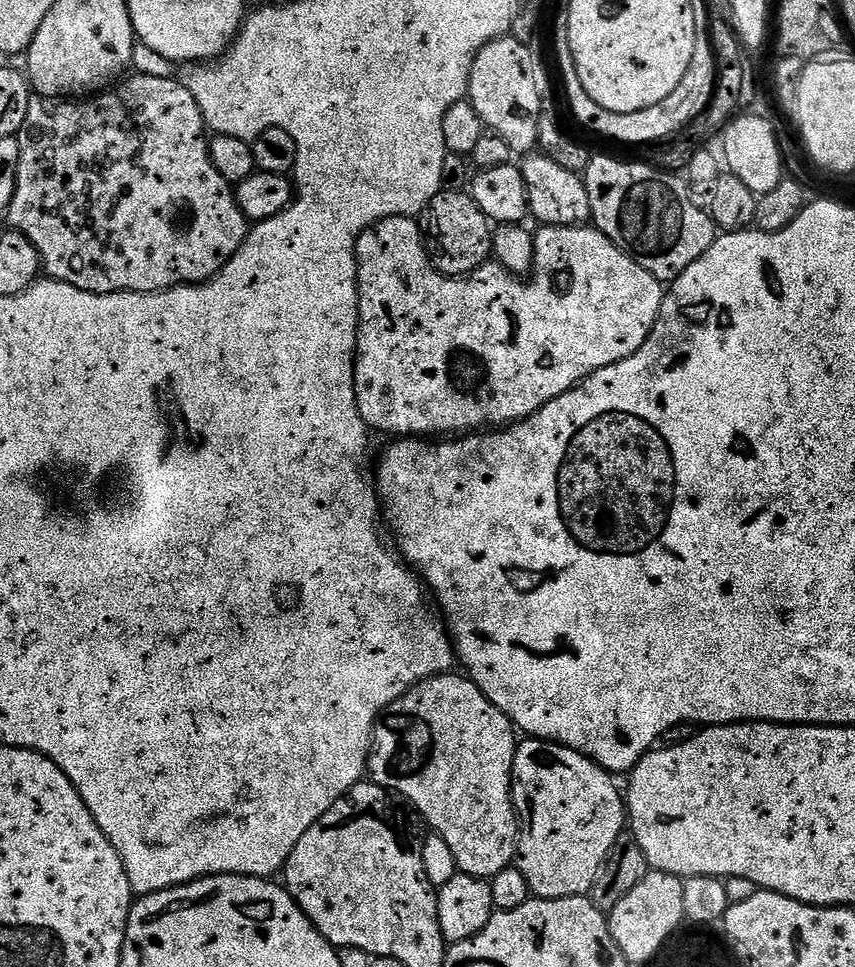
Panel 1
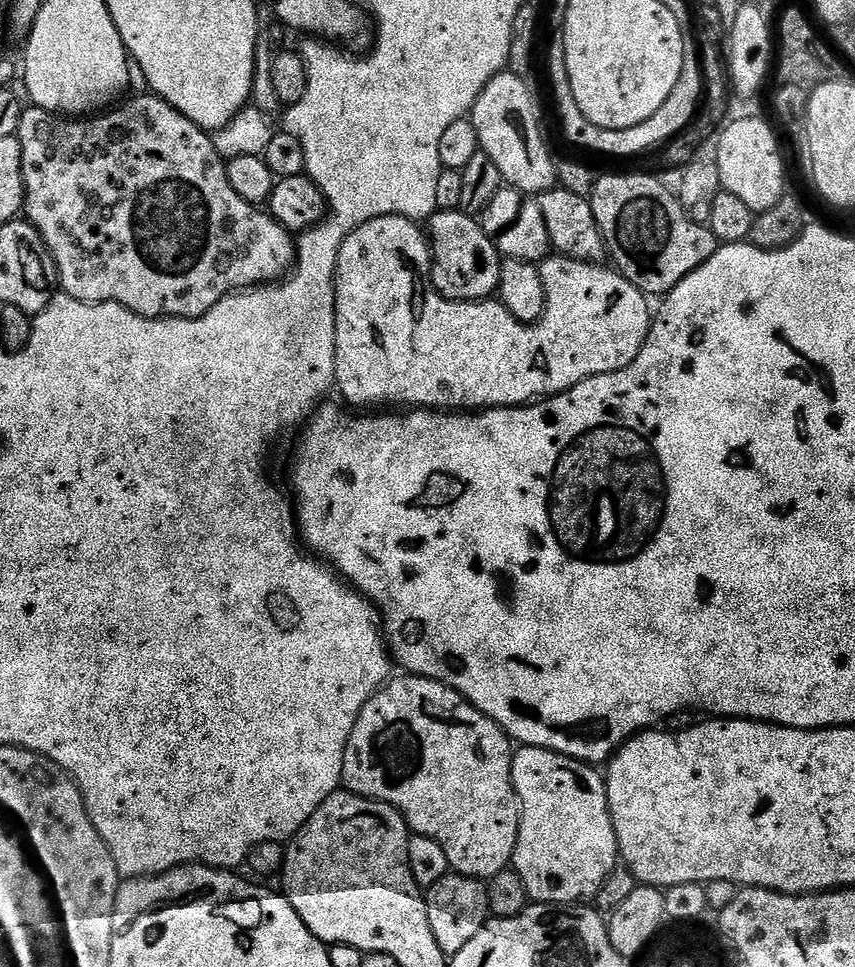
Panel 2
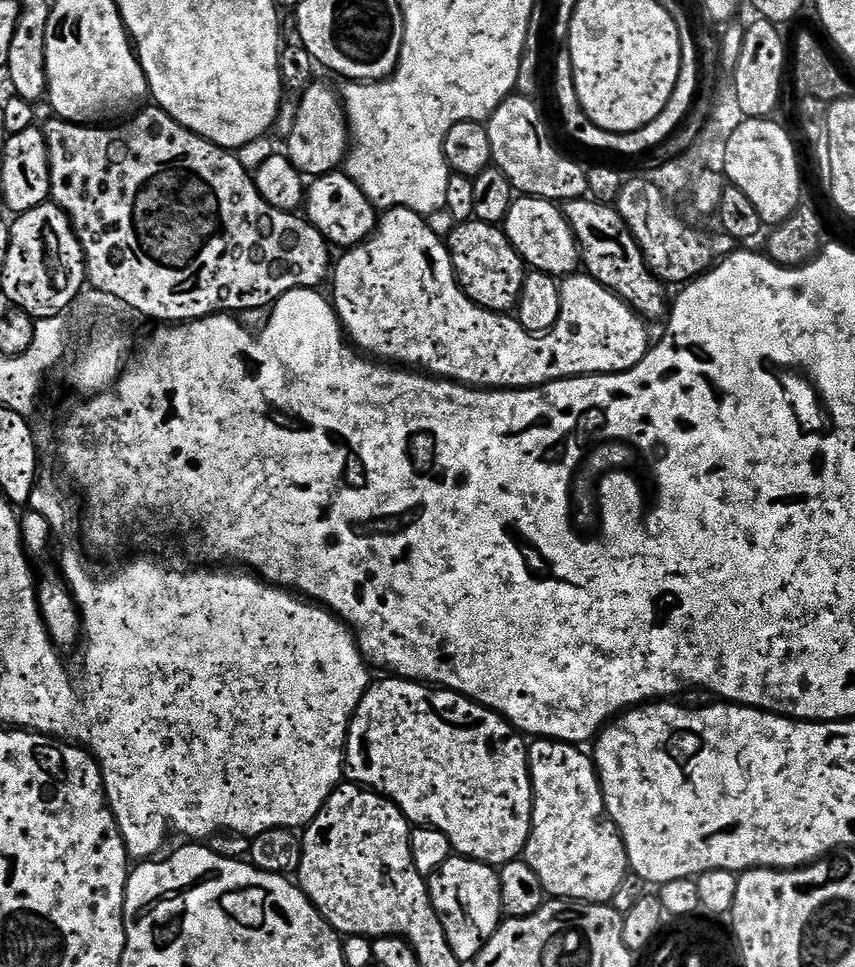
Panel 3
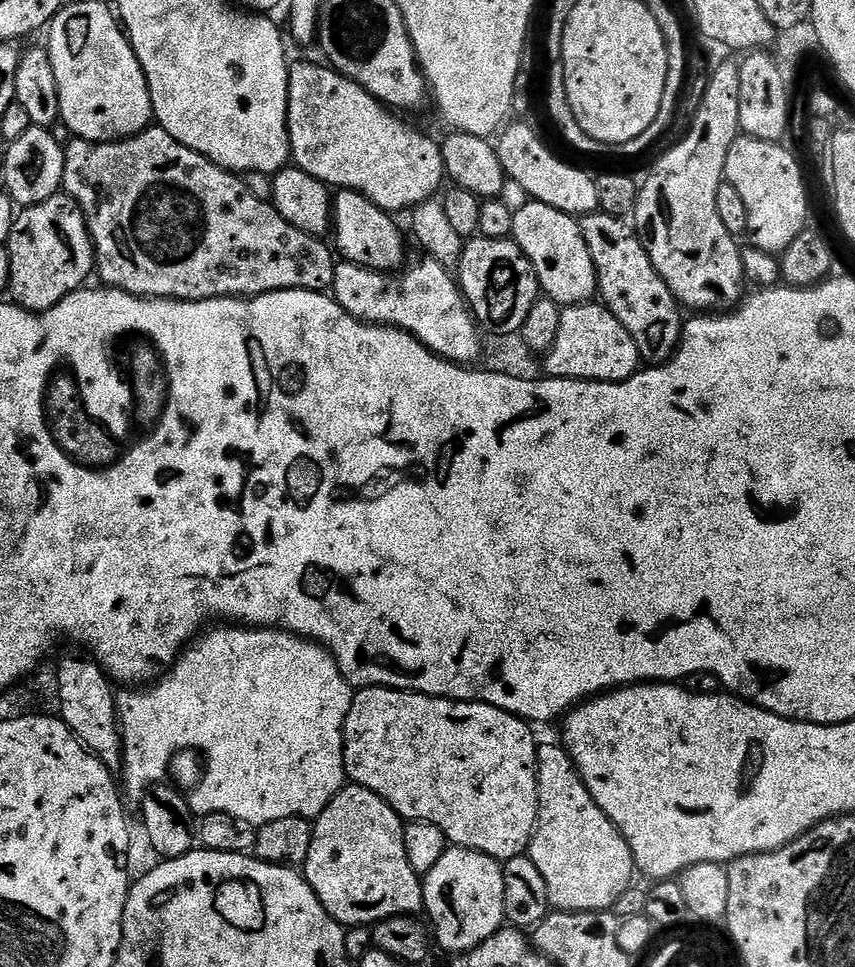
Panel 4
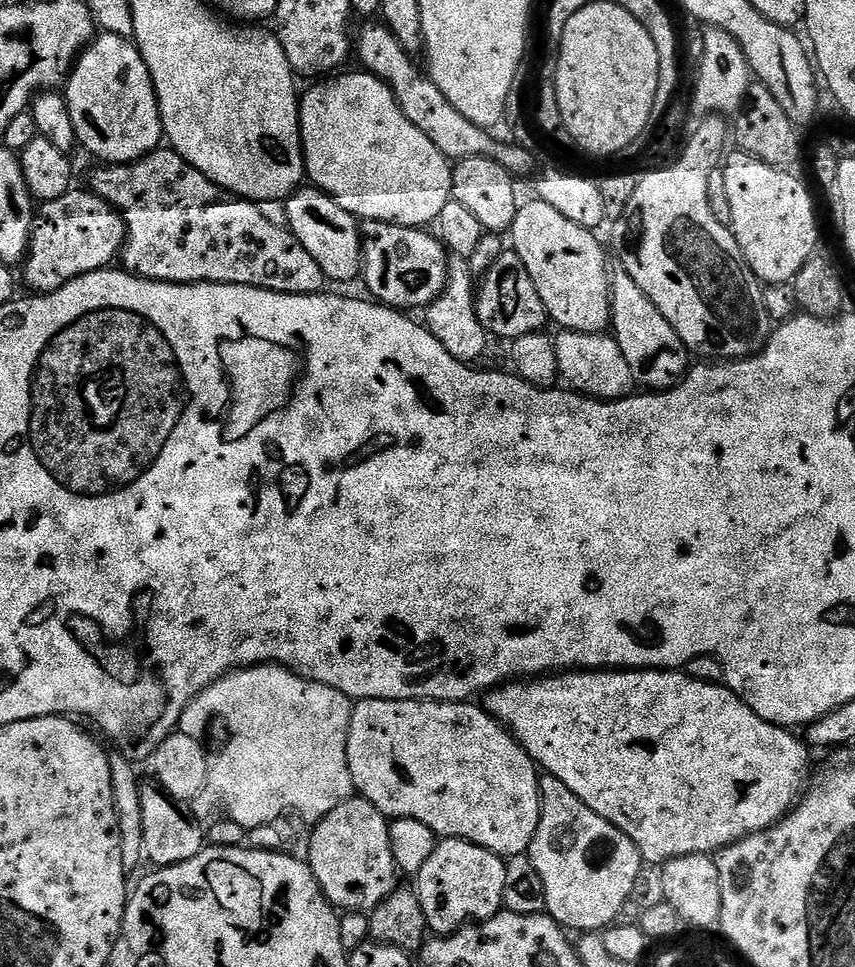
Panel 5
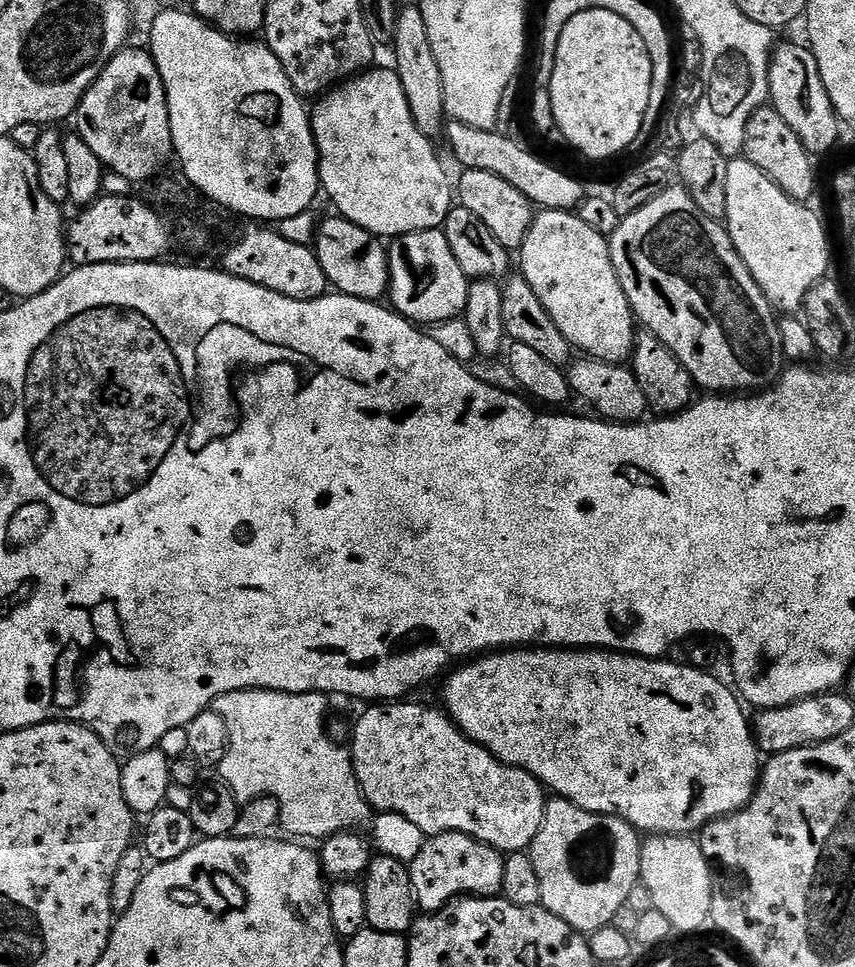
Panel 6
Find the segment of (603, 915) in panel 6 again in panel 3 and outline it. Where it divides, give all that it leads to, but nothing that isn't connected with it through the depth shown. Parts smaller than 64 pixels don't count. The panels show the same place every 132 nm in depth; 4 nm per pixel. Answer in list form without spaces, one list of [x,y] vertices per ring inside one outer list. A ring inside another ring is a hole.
[[[536,738],[531,741],[528,750],[528,773],[532,776],[532,829],[522,859],[530,866],[530,870],[534,870],[534,874],[538,874],[538,879],[541,880],[544,891],[549,897],[557,900],[581,900],[587,904],[607,904],[611,902],[614,894],[618,894],[618,886],[622,886],[624,879],[629,876],[630,869],[624,840],[620,836],[620,831],[614,826],[614,822],[608,817],[608,811],[604,805],[602,786],[596,773],[593,757],[589,753],[587,756],[584,750],[581,750],[575,744],[562,744],[555,740]]]

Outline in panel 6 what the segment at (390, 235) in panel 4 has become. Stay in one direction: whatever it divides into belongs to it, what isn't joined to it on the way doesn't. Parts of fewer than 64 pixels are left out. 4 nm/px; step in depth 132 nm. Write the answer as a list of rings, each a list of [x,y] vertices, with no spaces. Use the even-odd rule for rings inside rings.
[[[431,228],[395,237],[386,251],[387,299],[395,311],[417,326],[435,326],[463,317],[470,281],[462,266],[458,266],[458,258],[454,258],[454,250],[450,250],[443,230]]]

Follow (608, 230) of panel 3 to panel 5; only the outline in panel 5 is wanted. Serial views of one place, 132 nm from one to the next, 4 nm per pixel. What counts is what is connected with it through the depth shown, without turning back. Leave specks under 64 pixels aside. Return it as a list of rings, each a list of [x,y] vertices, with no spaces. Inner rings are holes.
[[[617,271],[611,277],[612,285],[612,322],[611,335],[615,336],[626,363],[630,365],[633,381],[644,390],[667,390],[675,388],[684,378],[690,367],[688,348],[678,338],[678,330],[662,318],[662,310],[650,302],[642,286],[634,282],[628,272]]]

